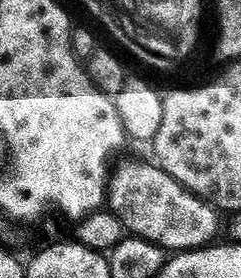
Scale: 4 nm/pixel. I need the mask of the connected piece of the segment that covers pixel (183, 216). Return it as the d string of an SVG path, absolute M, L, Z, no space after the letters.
M123 162L114 167L109 178L110 213L119 217L128 235L152 242L166 252L202 250L212 245L222 230L224 233L224 215L177 184L159 165L148 162Z

